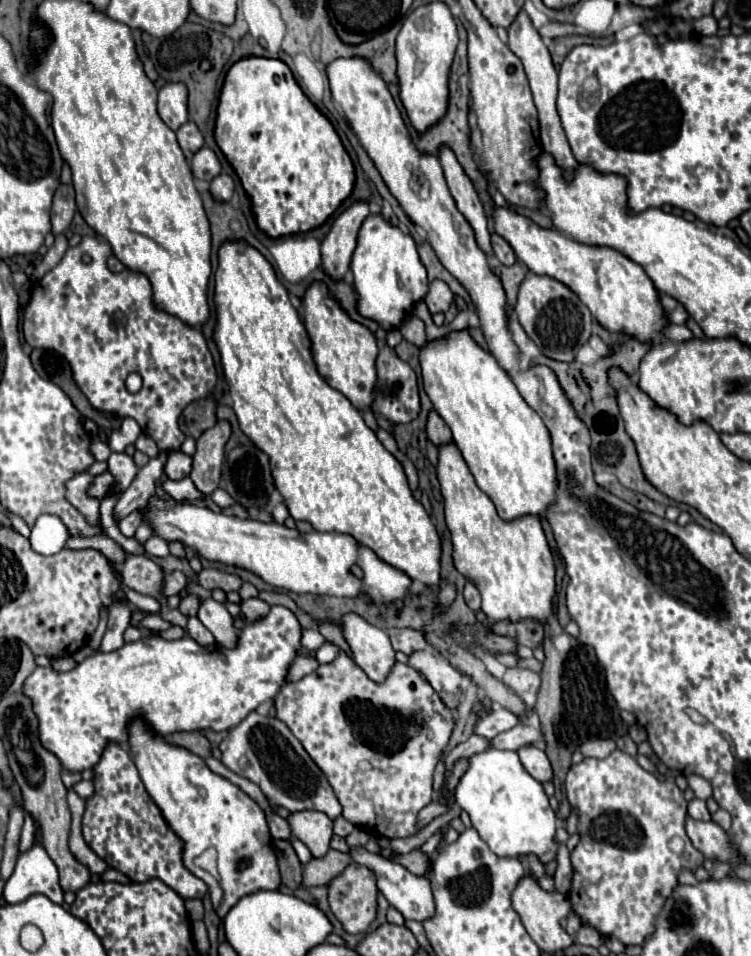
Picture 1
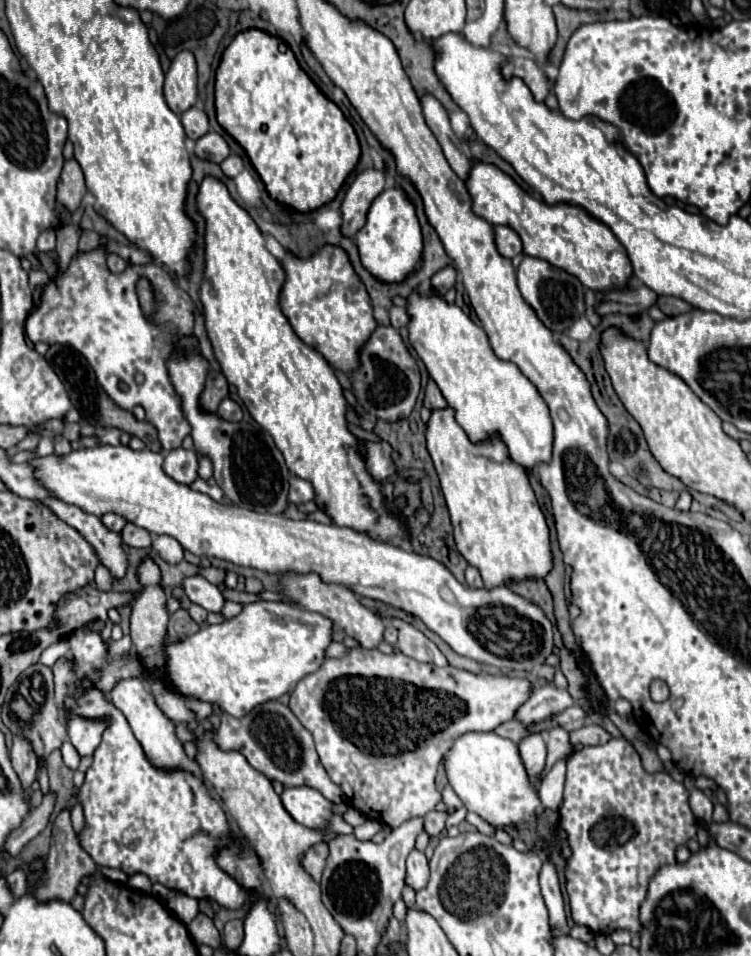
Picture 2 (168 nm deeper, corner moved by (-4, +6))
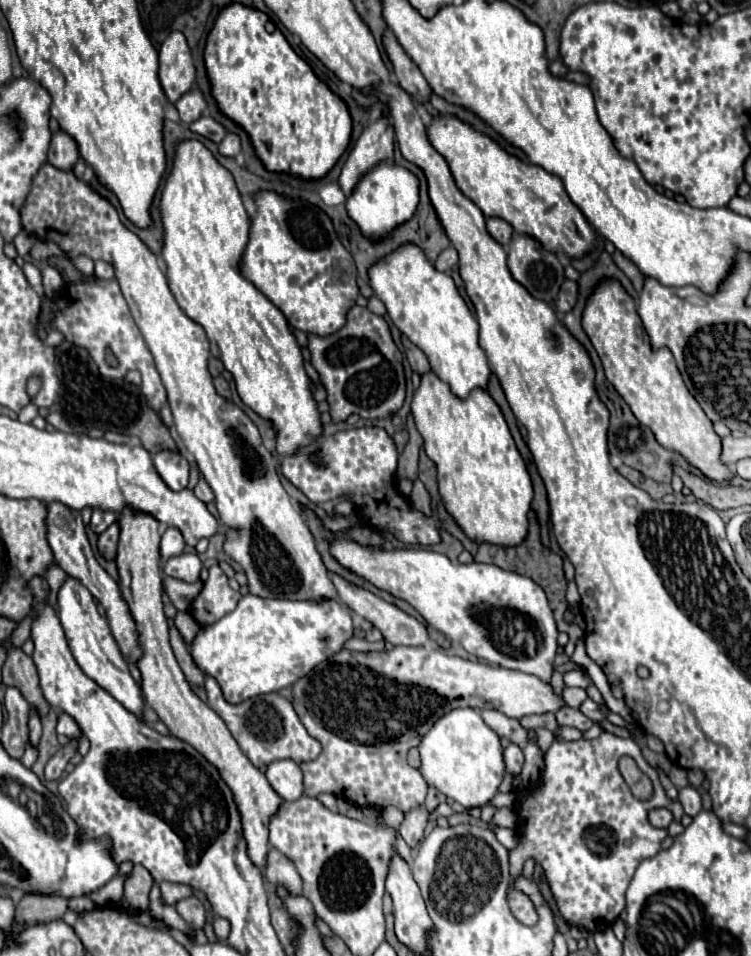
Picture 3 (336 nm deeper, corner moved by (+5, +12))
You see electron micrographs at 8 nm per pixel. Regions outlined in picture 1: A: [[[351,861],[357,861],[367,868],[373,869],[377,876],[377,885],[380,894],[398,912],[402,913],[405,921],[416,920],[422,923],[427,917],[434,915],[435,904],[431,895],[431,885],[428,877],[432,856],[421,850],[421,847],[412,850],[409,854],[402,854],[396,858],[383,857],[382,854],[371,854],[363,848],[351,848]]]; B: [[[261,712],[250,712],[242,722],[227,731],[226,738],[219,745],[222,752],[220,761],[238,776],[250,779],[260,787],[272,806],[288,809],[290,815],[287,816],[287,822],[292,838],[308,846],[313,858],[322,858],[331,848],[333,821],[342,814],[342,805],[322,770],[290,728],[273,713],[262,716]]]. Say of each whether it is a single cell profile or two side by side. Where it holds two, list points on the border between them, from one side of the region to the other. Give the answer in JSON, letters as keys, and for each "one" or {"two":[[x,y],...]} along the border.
{"A":{"two":[[393,860],[401,863],[417,875],[427,874]]},"B":{"two":[[290,813],[300,809],[318,809],[333,820]]}}

